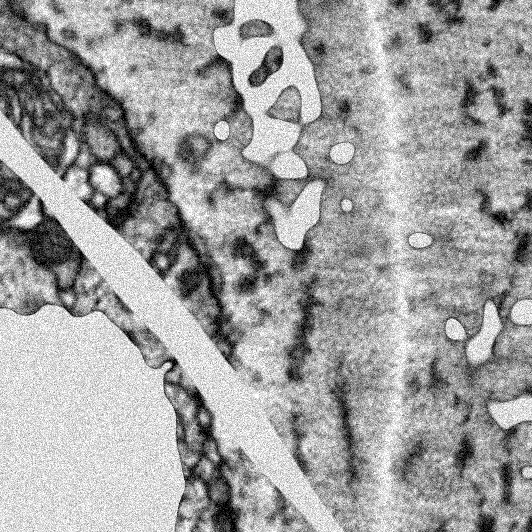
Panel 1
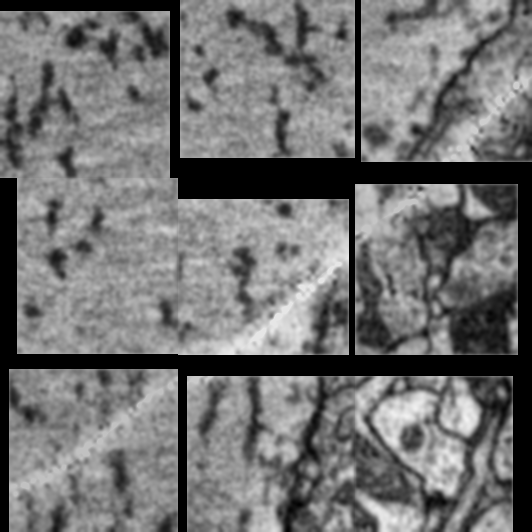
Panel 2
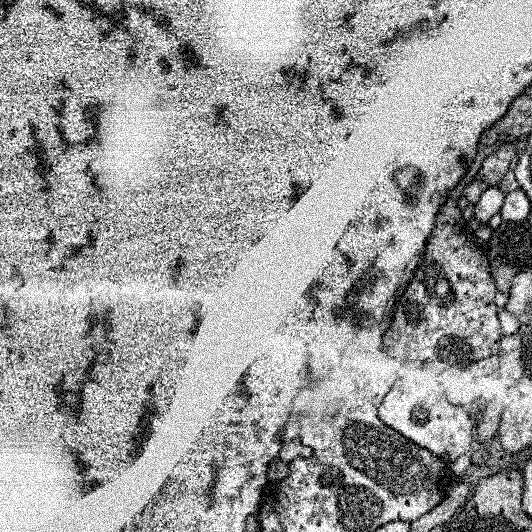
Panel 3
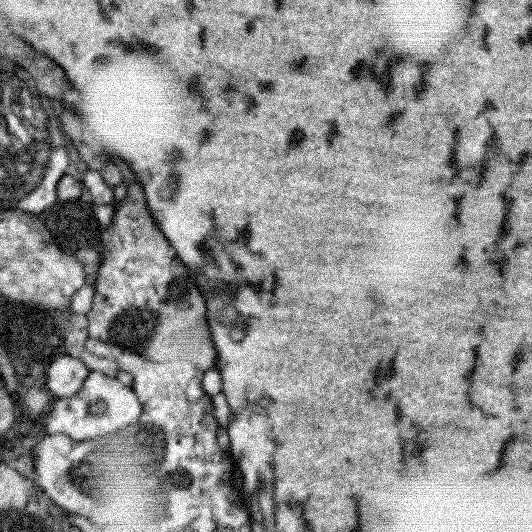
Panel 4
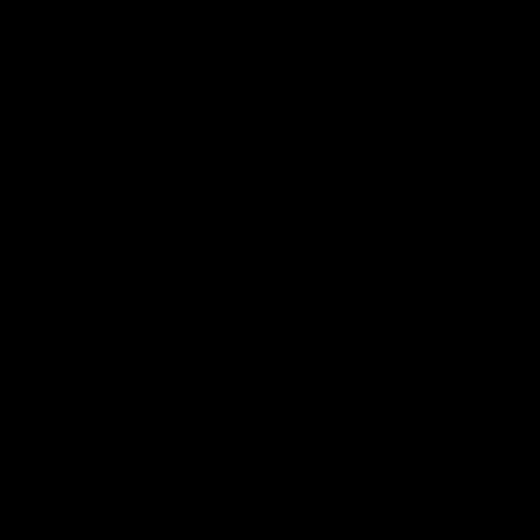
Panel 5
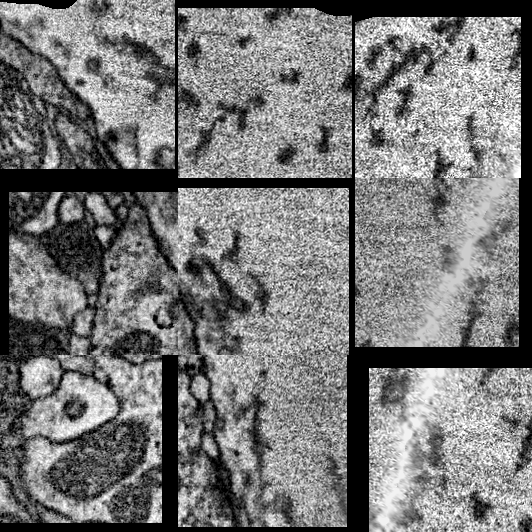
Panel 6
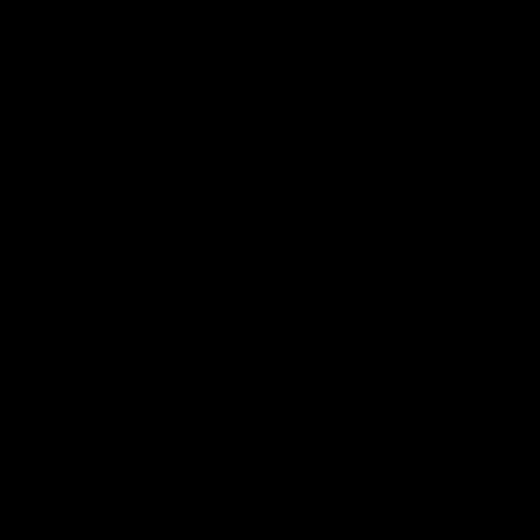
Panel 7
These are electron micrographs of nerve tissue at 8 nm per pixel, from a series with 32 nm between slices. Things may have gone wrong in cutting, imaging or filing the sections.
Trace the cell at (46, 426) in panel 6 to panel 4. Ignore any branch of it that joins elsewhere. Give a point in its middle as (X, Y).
(104, 405)

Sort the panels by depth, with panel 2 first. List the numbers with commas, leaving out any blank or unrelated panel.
2, 1, 3, 6, 4

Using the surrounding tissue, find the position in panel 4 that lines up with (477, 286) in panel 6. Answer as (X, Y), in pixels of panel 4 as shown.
(489, 305)

